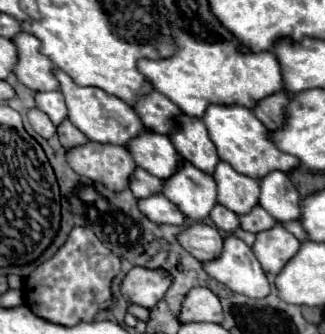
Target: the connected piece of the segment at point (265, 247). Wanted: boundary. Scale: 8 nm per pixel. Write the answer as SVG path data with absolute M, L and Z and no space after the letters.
M274 226L272 230L256 234L256 244L252 250L268 274L278 274L294 258L300 246L300 240L284 226Z

